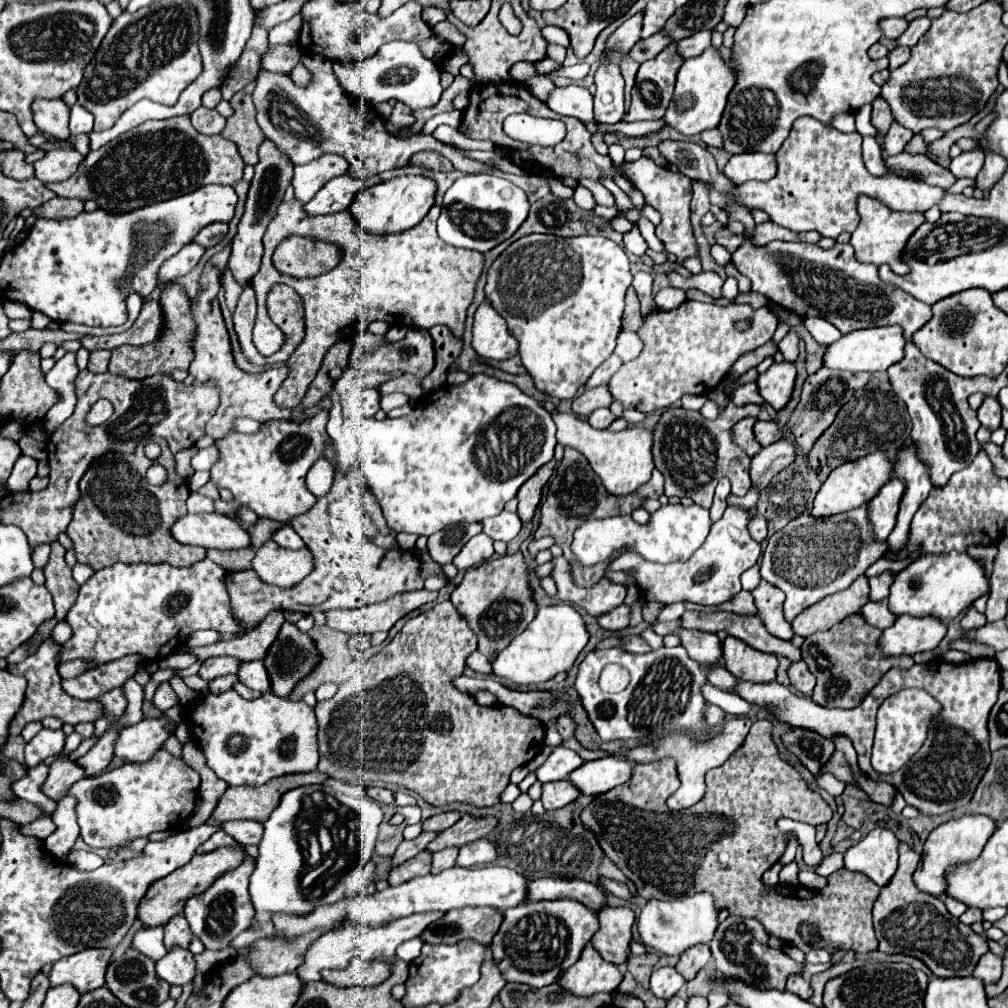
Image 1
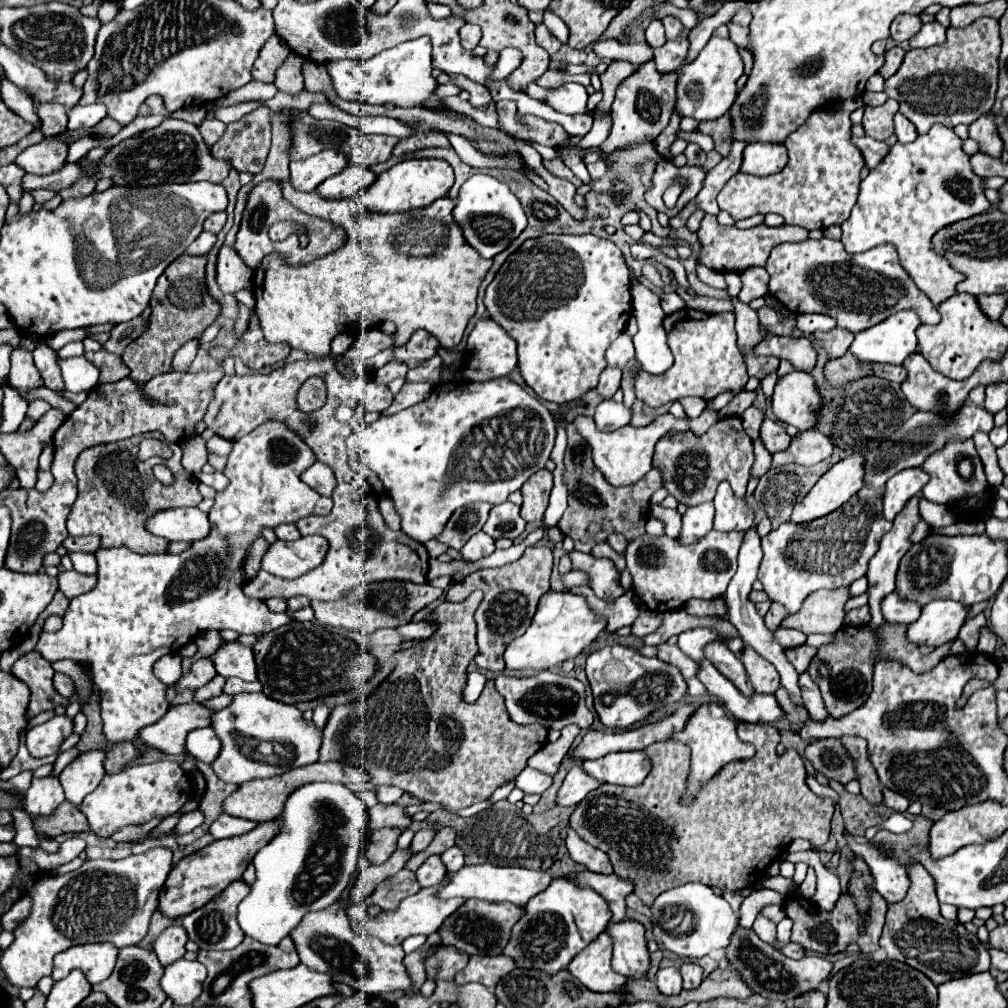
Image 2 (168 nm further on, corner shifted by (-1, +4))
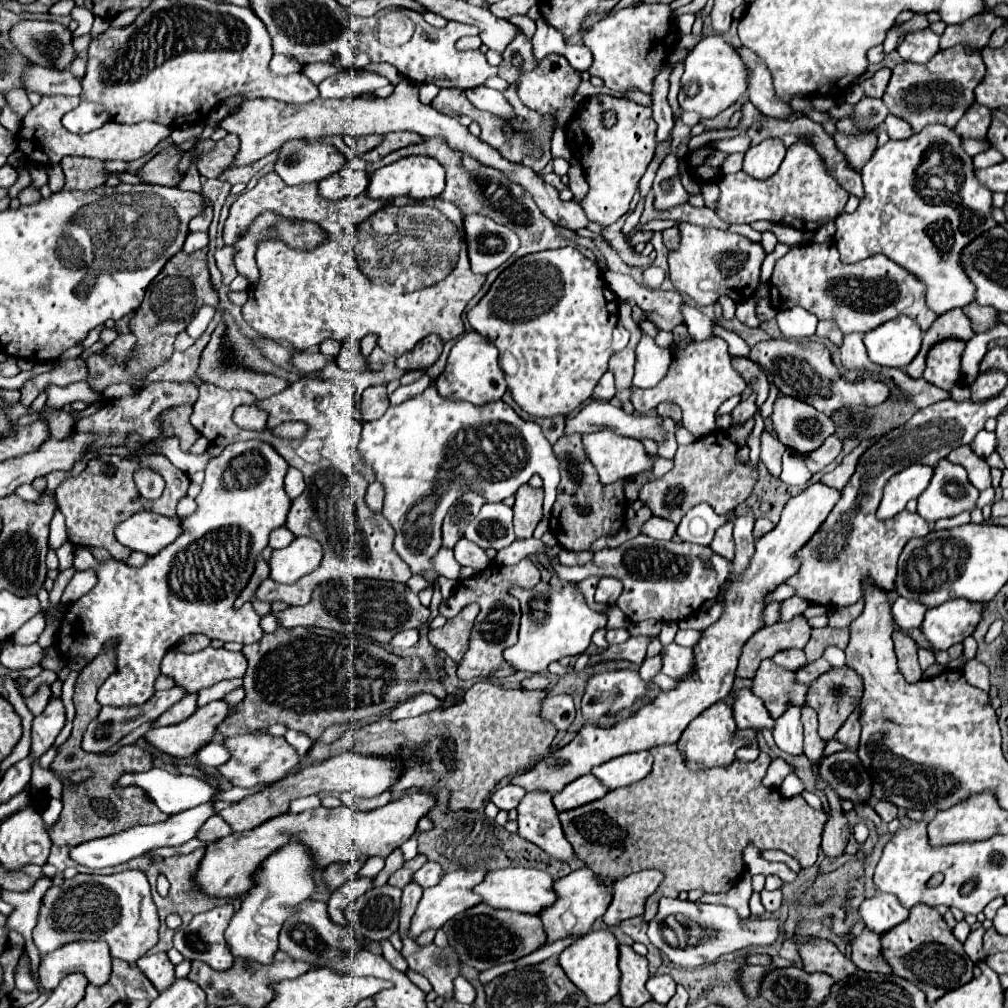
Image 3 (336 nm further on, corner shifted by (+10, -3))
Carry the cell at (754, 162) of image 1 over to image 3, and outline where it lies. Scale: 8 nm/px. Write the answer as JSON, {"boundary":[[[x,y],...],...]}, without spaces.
{"boundary":[[[769,138],[763,140],[757,146],[751,146],[745,154],[745,162],[743,162],[743,170],[749,172],[749,176],[753,178],[769,178],[773,176],[773,172],[779,170],[783,158],[785,158],[785,146],[781,144],[781,140]]]}

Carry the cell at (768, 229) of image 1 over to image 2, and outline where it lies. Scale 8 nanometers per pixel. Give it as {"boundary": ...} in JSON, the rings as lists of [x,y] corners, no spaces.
{"boundary":[[[706,215],[700,223],[698,237],[702,241],[702,253],[698,255],[698,261],[702,261],[706,267],[716,271],[744,271],[748,267],[764,265],[764,261],[770,255],[772,245],[784,243],[784,241],[804,241],[808,239],[808,229],[800,229],[794,225],[780,225],[780,227],[768,227],[758,225],[752,229],[738,229],[738,227],[724,227],[716,221],[714,215]]]}

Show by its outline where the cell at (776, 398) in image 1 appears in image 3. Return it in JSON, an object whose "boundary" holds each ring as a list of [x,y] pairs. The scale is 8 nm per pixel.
{"boundary":[[[791,396],[775,400],[771,420],[779,440],[801,456],[817,450],[835,432],[831,418]]]}

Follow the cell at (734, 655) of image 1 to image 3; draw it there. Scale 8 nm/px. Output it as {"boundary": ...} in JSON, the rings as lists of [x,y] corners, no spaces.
{"boundary":[[[763,660],[753,678],[753,694],[765,702],[771,718],[779,718],[789,706],[805,706],[807,688],[795,680],[795,672],[777,666],[773,660]]]}

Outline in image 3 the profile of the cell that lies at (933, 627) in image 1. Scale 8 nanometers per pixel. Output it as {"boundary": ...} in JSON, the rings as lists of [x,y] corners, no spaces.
{"boundary":[[[949,600],[927,610],[921,630],[933,648],[947,650],[975,632],[985,610],[987,602],[973,604],[971,600]]]}

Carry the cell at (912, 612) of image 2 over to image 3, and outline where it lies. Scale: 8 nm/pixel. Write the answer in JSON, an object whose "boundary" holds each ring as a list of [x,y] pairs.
{"boundary":[[[897,598],[891,606],[891,614],[893,614],[895,624],[905,630],[919,628],[927,610],[929,608],[925,608],[925,604],[917,604],[915,600],[905,600],[905,598]]]}

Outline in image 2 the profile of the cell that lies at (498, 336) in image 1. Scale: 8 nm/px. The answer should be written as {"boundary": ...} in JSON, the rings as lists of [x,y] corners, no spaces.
{"boundary":[[[490,317],[480,319],[470,337],[464,353],[462,373],[468,381],[486,381],[504,377],[516,367],[516,341],[496,325]]]}

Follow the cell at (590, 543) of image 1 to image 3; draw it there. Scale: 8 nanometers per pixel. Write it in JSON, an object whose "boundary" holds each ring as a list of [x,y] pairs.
{"boundary":[[[699,504],[685,514],[681,524],[677,526],[677,536],[683,542],[695,542],[695,544],[709,546],[715,536],[715,530],[721,528],[721,524],[729,522],[731,518],[733,518],[731,514],[717,516],[711,506]]]}

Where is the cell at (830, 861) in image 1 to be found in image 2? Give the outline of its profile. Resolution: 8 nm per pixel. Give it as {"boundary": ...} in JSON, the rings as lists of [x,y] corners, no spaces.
{"boundary":[[[812,867],[808,869],[808,875],[806,875],[804,883],[800,885],[800,891],[802,891],[802,895],[804,895],[806,899],[814,897],[814,893],[816,893],[816,873],[814,873]]]}

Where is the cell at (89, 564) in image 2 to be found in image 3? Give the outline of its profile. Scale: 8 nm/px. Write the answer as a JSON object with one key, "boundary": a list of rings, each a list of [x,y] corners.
{"boundary":[[[65,542],[61,548],[57,548],[59,570],[65,570],[65,568],[73,566],[73,550],[75,550],[75,546],[71,542]]]}

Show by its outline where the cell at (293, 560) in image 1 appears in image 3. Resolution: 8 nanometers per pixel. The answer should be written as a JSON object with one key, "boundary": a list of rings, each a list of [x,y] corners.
{"boundary":[[[295,538],[287,548],[275,550],[271,556],[271,580],[293,584],[301,576],[313,572],[323,560],[323,548],[317,540]]]}

